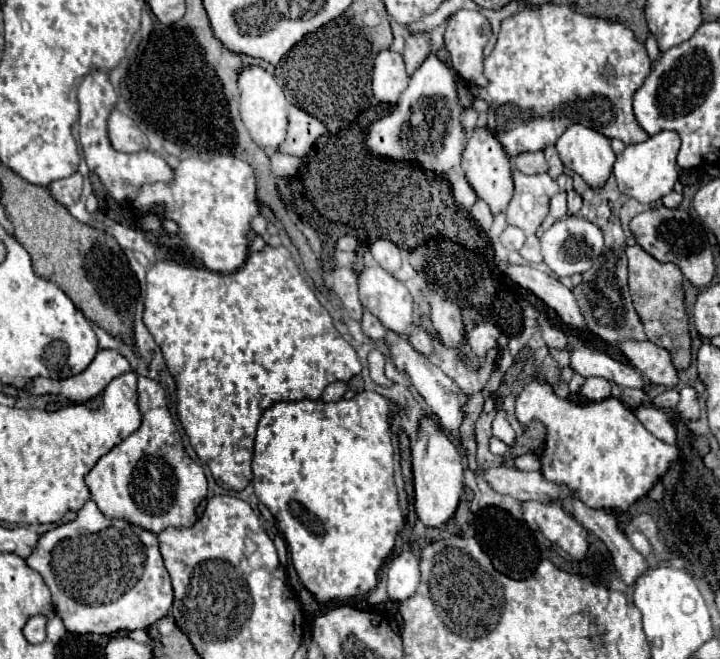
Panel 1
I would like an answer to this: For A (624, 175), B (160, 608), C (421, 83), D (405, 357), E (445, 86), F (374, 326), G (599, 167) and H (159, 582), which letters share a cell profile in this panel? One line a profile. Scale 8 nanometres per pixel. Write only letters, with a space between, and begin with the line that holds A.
A
B H
C E
D
F
G

